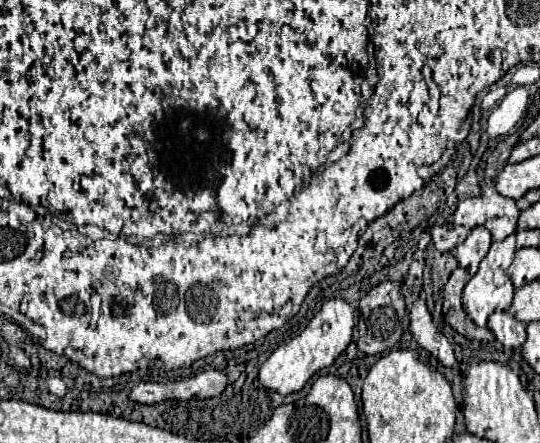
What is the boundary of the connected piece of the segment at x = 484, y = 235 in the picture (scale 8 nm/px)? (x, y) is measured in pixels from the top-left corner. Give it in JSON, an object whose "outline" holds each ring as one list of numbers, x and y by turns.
{"outline":[[484,226,472,228,470,236,452,250,452,254,458,260,458,266,466,268,472,276,476,274,482,258,488,254,490,248,490,232]]}

